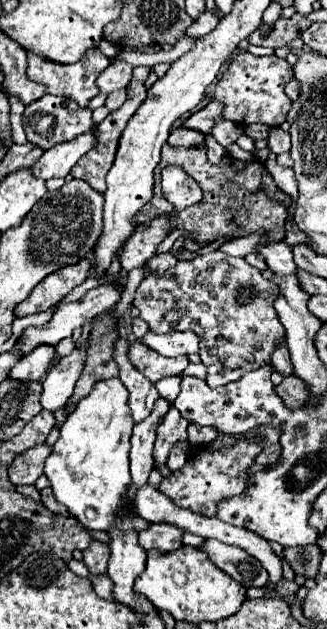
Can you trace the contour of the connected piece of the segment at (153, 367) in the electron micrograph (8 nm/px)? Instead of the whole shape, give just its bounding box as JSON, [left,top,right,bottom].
[130,341,188,383]

